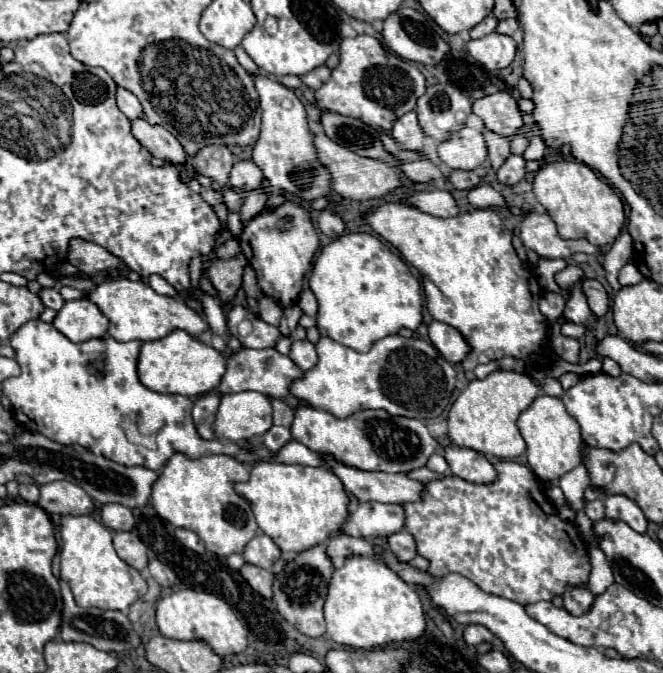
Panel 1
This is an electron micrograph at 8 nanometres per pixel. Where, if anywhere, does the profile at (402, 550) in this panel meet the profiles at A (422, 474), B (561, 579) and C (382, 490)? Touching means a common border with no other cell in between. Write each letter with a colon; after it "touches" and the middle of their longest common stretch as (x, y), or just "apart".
A: apart
B: touches (413, 538)
C: apart

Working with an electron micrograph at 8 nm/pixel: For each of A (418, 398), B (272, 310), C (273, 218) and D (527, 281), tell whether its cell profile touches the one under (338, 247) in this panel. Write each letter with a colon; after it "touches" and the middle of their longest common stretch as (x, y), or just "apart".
A: touches (353, 348)
B: apart
C: touches (313, 261)
D: touches (404, 261)

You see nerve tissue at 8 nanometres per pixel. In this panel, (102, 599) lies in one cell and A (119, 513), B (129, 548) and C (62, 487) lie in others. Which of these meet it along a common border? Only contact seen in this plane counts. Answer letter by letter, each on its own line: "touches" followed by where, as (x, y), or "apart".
A: touches (104, 524)
B: touches (121, 558)
C: touches (75, 514)

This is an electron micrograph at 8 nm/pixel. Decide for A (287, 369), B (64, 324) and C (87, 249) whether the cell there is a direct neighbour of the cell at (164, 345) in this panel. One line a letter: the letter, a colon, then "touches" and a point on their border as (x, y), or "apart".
A: touches (224, 372)
B: apart
C: apart

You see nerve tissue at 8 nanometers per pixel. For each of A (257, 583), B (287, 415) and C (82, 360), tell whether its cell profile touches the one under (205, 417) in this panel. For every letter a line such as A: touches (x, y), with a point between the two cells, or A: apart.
A: apart
B: apart
C: touches (194, 424)

